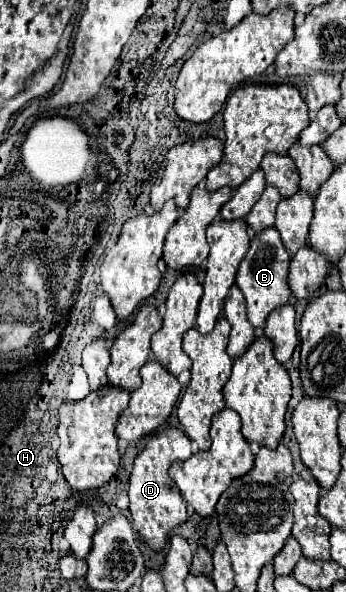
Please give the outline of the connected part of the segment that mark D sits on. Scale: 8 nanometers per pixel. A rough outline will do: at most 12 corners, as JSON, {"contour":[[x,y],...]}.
{"contour":[[179,428],[155,432],[135,458],[129,512],[135,532],[163,550],[187,520],[167,470],[189,456]]}

